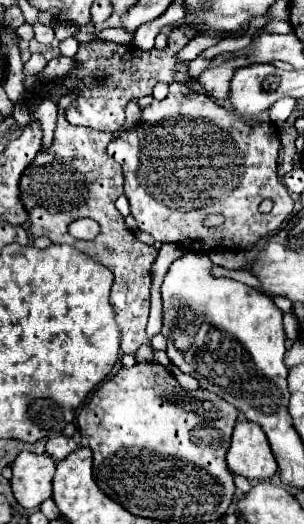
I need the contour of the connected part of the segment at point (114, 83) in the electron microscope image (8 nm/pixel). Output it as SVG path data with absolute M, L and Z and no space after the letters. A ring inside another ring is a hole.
M176 28L170 38L168 38L168 46L164 50L152 50L152 52L142 52L138 50L136 46L122 46L122 44L114 44L114 42L88 42L88 44L80 44L80 50L76 52L74 60L78 62L78 72L74 72L74 76L78 74L98 74L100 70L106 70L106 88L108 92L120 92L120 106L124 108L130 100L140 100L142 96L148 96L152 94L152 88L158 84L158 82L192 82L192 78L188 76L188 64L182 64L176 60L176 52L196 36L198 32L192 30L192 28Z

